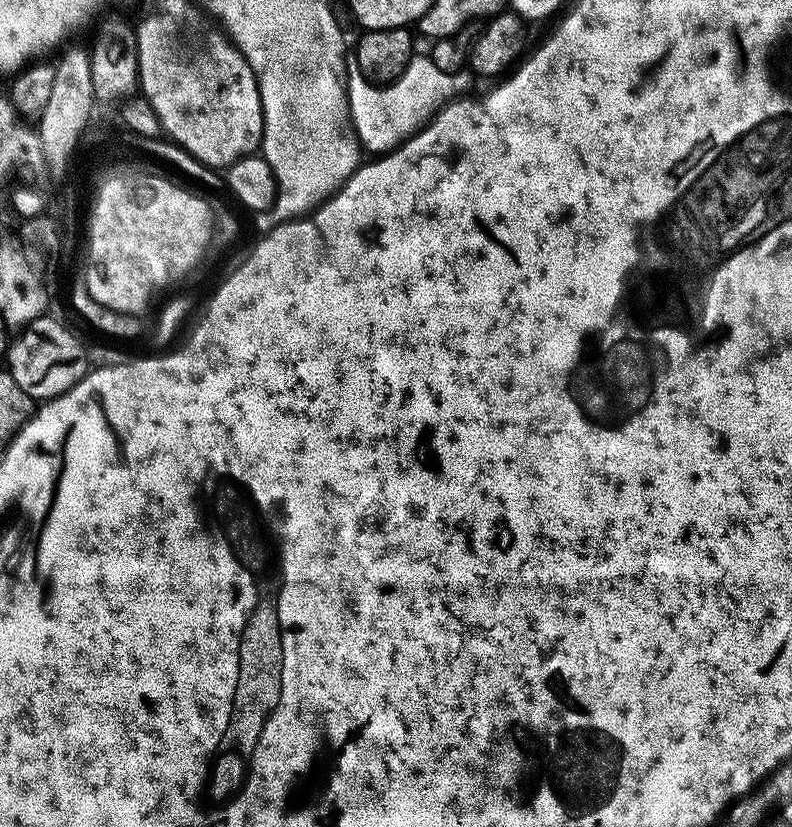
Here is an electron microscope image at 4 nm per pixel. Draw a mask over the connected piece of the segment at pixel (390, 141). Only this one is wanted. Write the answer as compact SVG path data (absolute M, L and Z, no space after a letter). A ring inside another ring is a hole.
M426 54L413 55L399 79L385 84L374 83L356 63L349 63L348 104L361 147L365 151L372 151L372 154L399 148L420 130L425 120L435 116L447 103L465 95L471 80L474 78L469 71L452 73L441 70Z

